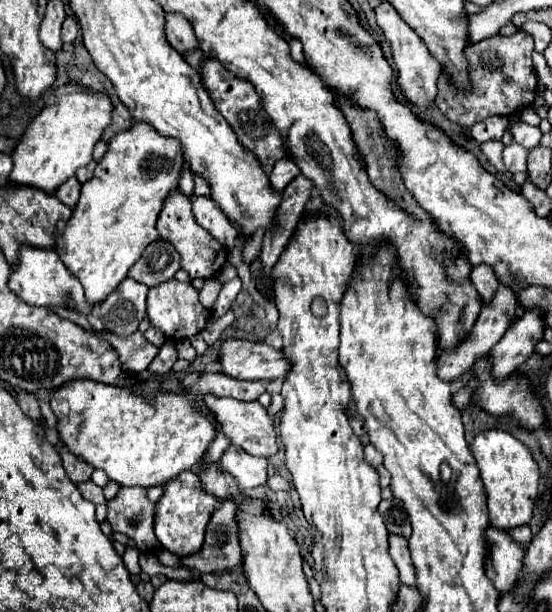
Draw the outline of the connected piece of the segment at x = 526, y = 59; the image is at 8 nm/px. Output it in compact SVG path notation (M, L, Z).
M516 31L510 37L494 35L480 43L466 47L466 57L470 61L470 79L472 79L472 93L456 91L448 79L442 75L438 79L438 95L436 105L438 109L456 125L470 129L474 123L484 121L492 115L512 115L530 107L536 97L536 73L532 67L532 51L534 41L532 35L526 31Z

